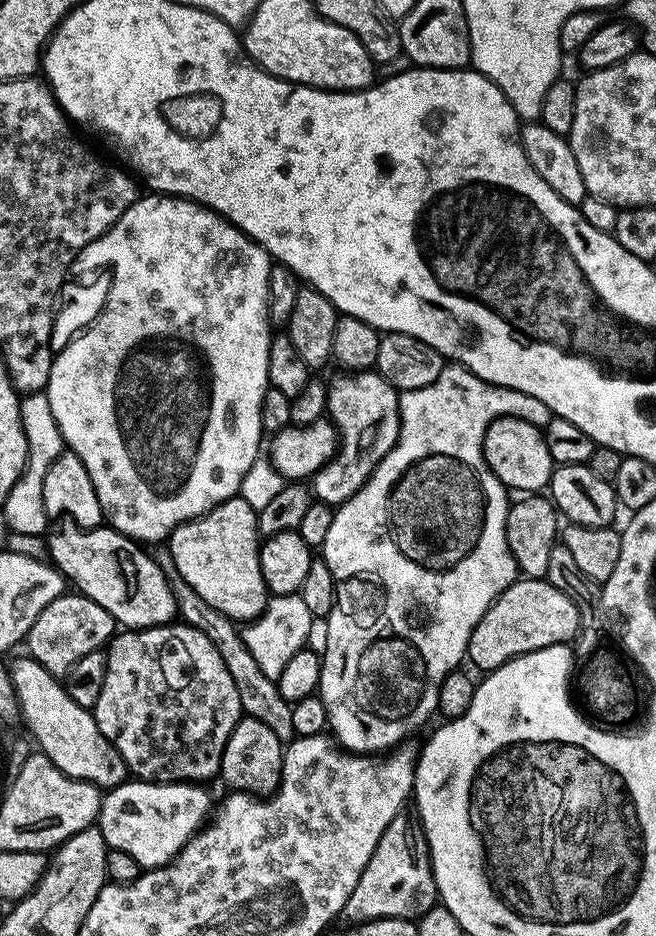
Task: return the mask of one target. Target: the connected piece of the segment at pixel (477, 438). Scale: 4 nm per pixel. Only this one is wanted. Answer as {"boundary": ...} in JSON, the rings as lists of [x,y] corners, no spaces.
{"boundary":[[[455,362],[449,363],[430,386],[400,392],[400,437],[396,440],[396,447],[386,454],[386,458],[382,458],[372,477],[365,482],[368,492],[384,492],[384,488],[392,484],[392,476],[396,476],[396,472],[400,472],[400,468],[404,468],[412,456],[424,456],[424,452],[456,452],[456,456],[464,456],[464,460],[480,468],[484,484],[488,484],[488,488],[492,488],[500,500],[510,500],[509,489],[501,484],[484,461],[484,435],[490,422],[498,417],[527,417],[528,411],[536,407],[533,396],[488,384],[469,368]]]}

